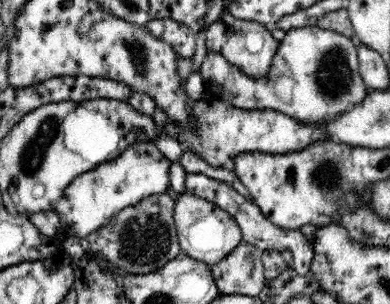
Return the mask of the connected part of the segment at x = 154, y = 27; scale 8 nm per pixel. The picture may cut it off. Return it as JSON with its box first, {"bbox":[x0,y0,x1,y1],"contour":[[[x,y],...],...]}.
{"bbox":[146,16,196,59],"contour":[[[169,16],[155,18],[146,22],[147,30],[157,38],[168,42],[181,59],[189,59],[196,51],[196,33],[182,22],[177,22]]]}

